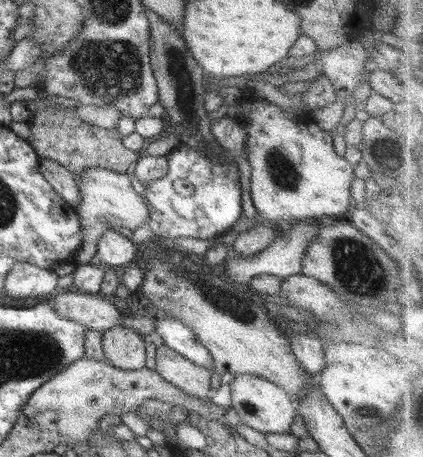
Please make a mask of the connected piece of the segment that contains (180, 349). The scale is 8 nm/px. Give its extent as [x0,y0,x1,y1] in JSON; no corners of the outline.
[154,316,214,369]

